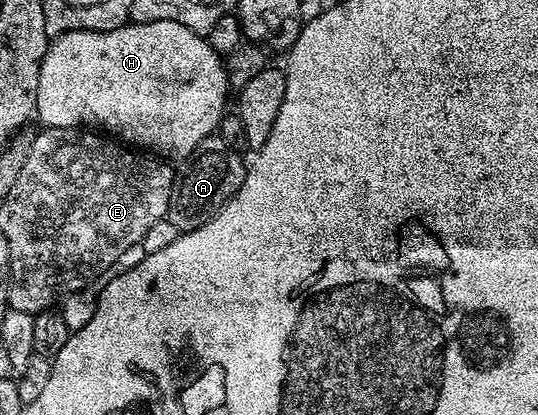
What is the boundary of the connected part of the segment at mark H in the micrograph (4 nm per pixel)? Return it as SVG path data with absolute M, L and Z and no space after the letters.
M172 20L141 22L140 24L128 22L122 24L117 30L109 30L108 32L94 32L93 30L62 32L60 36L54 37L48 43L47 53L41 62L41 79L37 85L35 116L37 120L40 120L40 125L43 128L82 129L86 126L91 130L102 130L104 133L118 138L124 145L134 146L144 153L154 154L167 162L178 162L189 154L193 154L193 150L197 150L197 145L218 129L228 111L227 92L229 93L229 85L224 57L218 56L213 50L213 46L209 46L206 35L189 30L189 26L181 26L181 22L173 22Z

